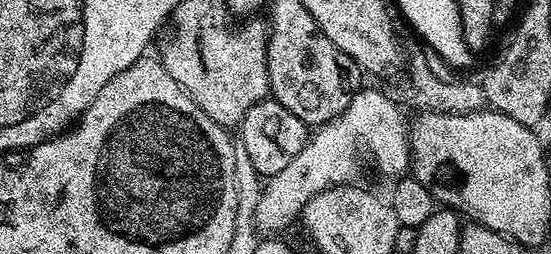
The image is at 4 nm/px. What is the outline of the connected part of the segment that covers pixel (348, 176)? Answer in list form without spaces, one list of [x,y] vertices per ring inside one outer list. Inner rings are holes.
[[[360,88],[349,106],[338,117],[321,125],[282,172],[267,175],[254,212],[257,231],[286,229],[299,219],[308,201],[318,196],[318,192],[329,190],[331,186],[355,183],[367,162],[373,162],[377,172],[391,180],[409,173],[412,161],[412,149],[408,146],[410,126],[406,118],[404,122],[405,111],[389,98],[380,90]]]

